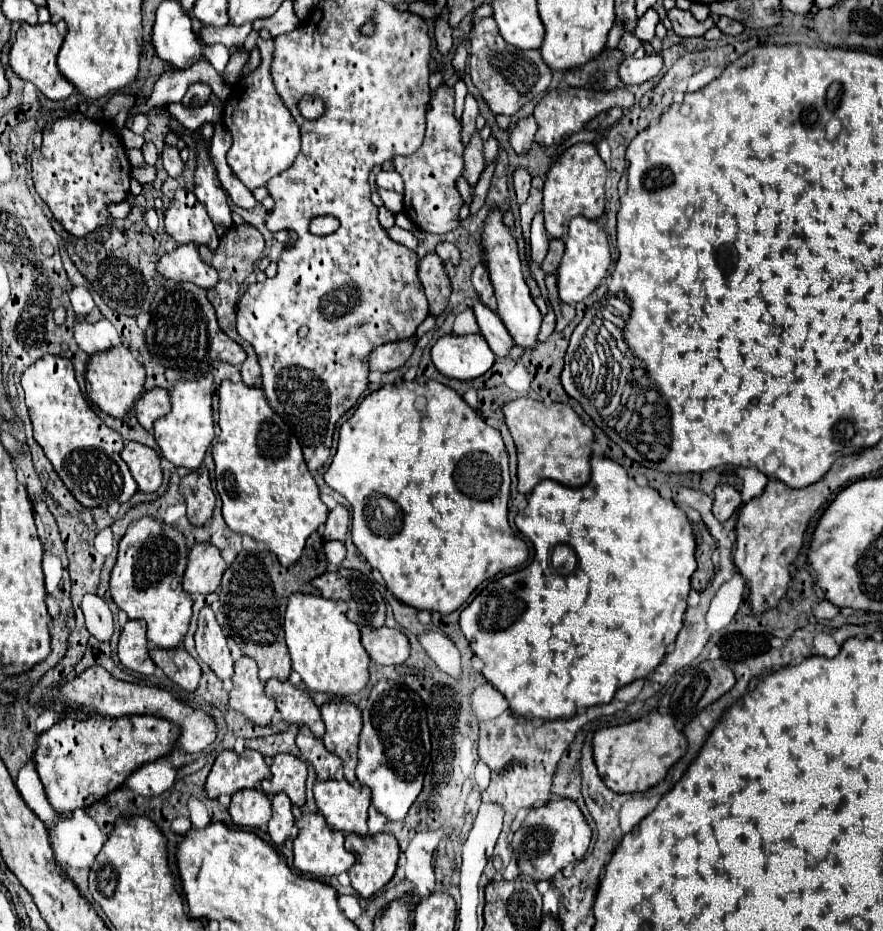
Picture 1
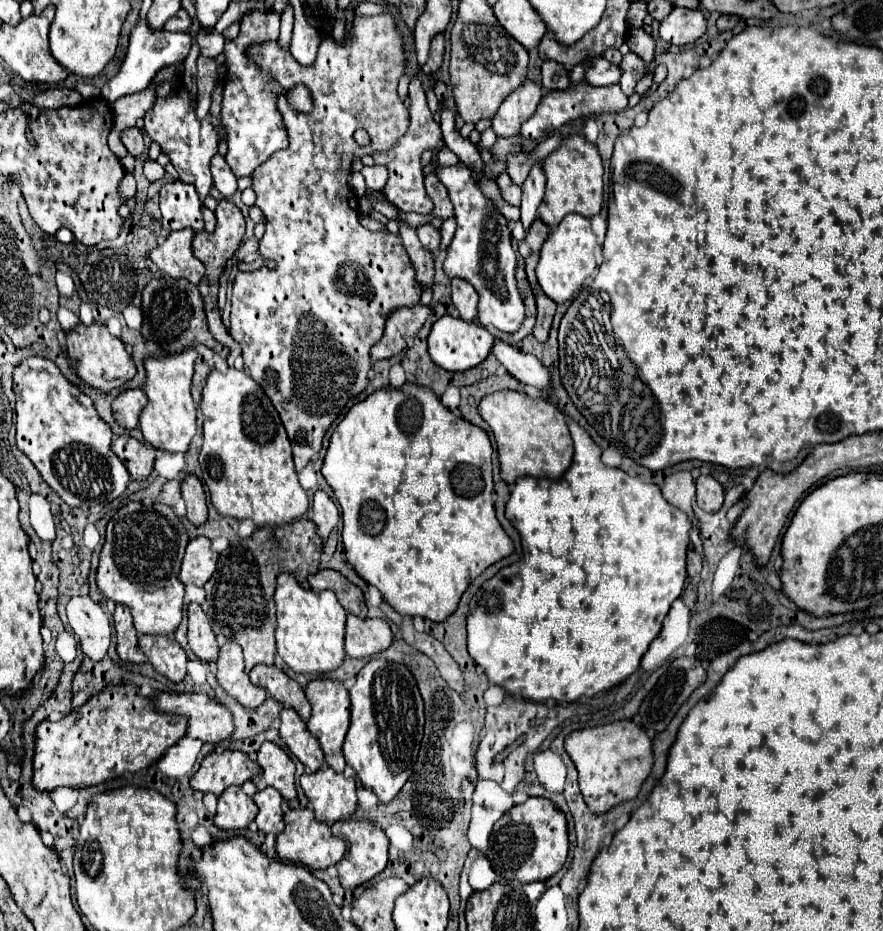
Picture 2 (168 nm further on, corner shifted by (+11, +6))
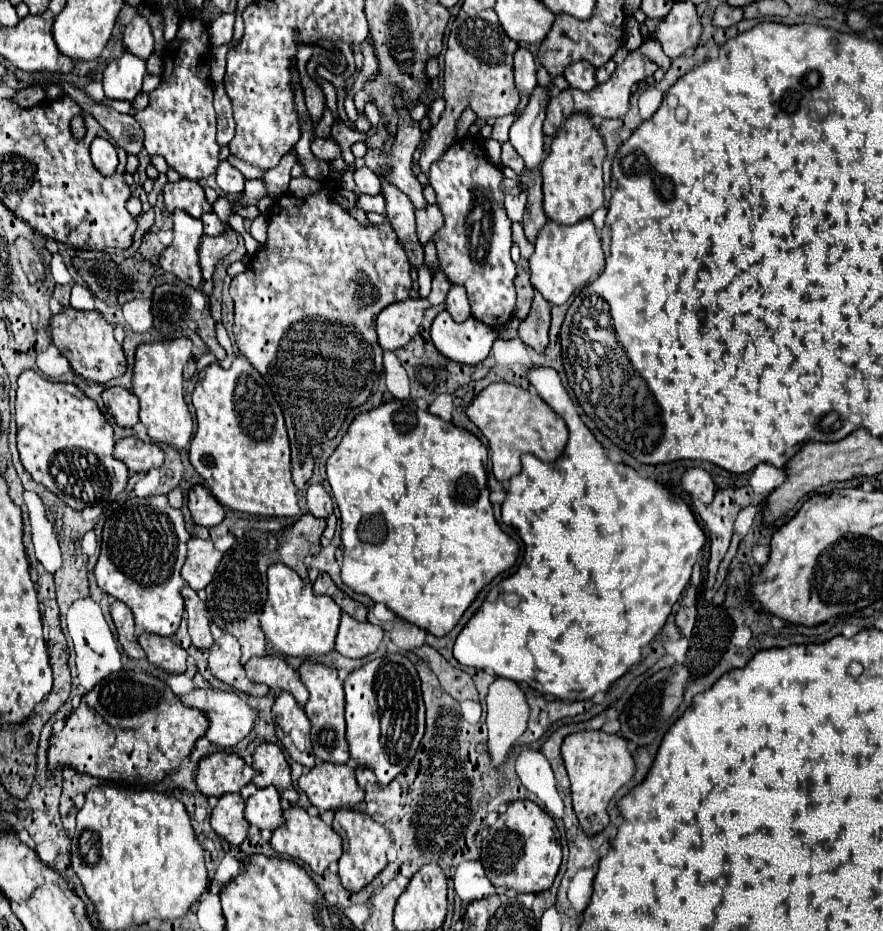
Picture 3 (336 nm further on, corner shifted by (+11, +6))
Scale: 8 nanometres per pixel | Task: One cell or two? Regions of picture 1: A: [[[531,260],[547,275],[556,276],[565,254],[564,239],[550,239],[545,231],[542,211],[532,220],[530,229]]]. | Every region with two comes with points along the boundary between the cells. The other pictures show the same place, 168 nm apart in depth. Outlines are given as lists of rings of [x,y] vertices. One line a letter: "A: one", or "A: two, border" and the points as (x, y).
A: two, border (550, 239), (546, 253), (542, 267)

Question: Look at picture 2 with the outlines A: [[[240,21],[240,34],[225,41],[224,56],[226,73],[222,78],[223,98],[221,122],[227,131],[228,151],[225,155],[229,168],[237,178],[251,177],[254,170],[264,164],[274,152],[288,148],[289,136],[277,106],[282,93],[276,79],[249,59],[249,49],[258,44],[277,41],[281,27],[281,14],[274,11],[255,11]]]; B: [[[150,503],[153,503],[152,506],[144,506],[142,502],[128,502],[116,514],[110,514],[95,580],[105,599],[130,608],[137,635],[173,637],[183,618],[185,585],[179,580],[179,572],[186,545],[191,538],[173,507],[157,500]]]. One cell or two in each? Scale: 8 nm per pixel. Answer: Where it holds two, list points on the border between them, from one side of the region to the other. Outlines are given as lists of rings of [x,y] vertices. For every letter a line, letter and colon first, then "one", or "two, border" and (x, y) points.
A: one
B: one

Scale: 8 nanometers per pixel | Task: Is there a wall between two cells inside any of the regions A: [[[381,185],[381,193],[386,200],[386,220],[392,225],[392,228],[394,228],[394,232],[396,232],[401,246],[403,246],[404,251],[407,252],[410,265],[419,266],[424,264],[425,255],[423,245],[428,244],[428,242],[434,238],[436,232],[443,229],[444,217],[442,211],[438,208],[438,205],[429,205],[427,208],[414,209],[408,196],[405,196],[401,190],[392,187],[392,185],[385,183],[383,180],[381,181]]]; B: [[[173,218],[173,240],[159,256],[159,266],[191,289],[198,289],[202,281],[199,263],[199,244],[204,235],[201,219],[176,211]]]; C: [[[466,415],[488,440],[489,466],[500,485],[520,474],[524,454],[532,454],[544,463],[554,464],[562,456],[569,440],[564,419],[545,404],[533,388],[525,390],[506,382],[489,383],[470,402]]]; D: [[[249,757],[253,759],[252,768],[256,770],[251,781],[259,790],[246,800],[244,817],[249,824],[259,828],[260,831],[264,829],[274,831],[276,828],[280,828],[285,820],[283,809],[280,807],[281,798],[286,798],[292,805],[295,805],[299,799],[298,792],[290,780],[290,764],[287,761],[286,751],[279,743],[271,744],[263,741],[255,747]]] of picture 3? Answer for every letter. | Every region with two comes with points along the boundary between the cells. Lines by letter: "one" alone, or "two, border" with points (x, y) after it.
A: two, border (415, 209), (416, 235), (423, 244)
B: one
C: one
D: two, border (259, 789), (271, 785), (281, 797)

